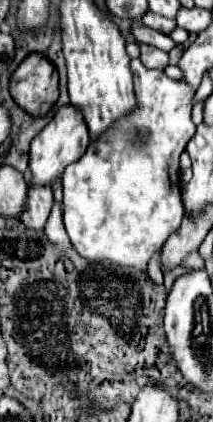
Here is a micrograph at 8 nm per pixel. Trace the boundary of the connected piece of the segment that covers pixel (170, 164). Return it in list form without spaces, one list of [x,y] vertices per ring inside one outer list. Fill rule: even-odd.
[[[140,59],[130,61],[134,73],[134,93],[138,111],[118,127],[118,135],[110,143],[90,143],[86,155],[62,175],[64,185],[64,225],[74,249],[88,261],[108,261],[122,273],[144,273],[156,251],[162,249],[166,239],[178,231],[182,223],[180,201],[180,165],[178,157],[192,139],[196,127],[190,119],[194,91],[184,81],[174,81],[162,71],[146,69]]]

